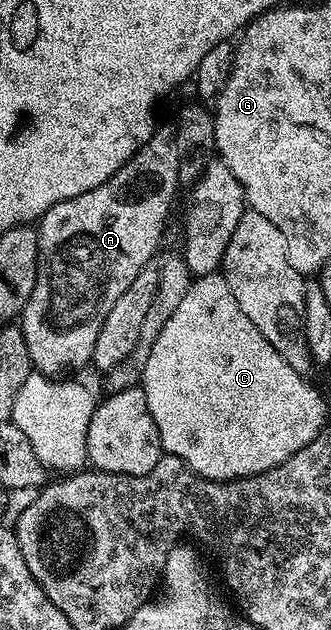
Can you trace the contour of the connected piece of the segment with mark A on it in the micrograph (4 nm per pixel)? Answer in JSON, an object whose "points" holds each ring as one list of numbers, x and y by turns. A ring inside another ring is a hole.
{"points":[[156,131,151,134,151,138,127,160,120,169,118,169,108,181,101,183,93,191,85,191,85,195,77,195,73,199,59,201,49,211,45,211,37,222,39,230,39,252,35,255,35,286,25,303,21,314,21,328,25,347,29,347,31,364,38,372,46,377,58,378,60,375,71,375,74,369,79,369,82,365,90,366,92,364,93,347,97,343,97,335,101,335,101,327,105,323,105,315,113,311,113,303,121,299,121,295,137,279,137,275,152,264,151,256,159,249,159,240,163,237,163,224,167,221,167,216,171,213,171,204,175,201,175,188,180,188,179,163,177,147,175,146,174,136,170,132,162,133]]}

